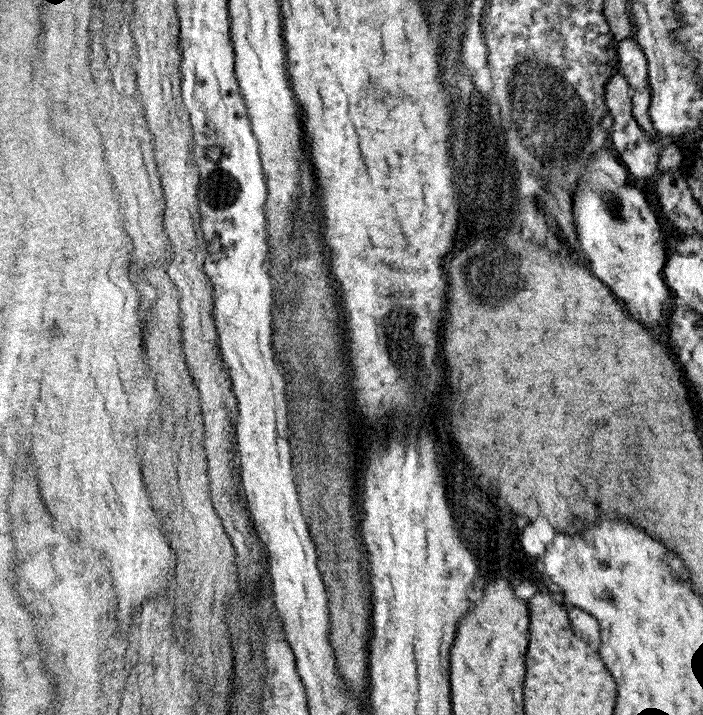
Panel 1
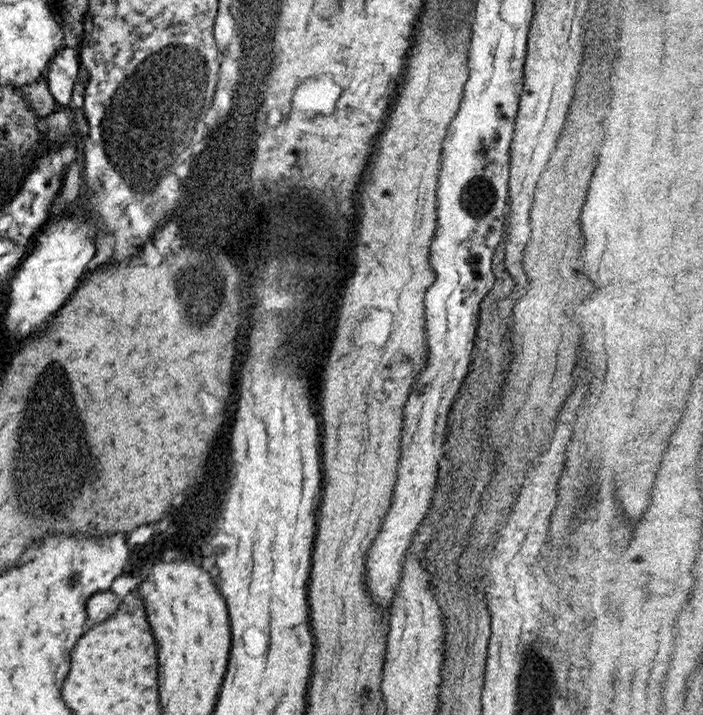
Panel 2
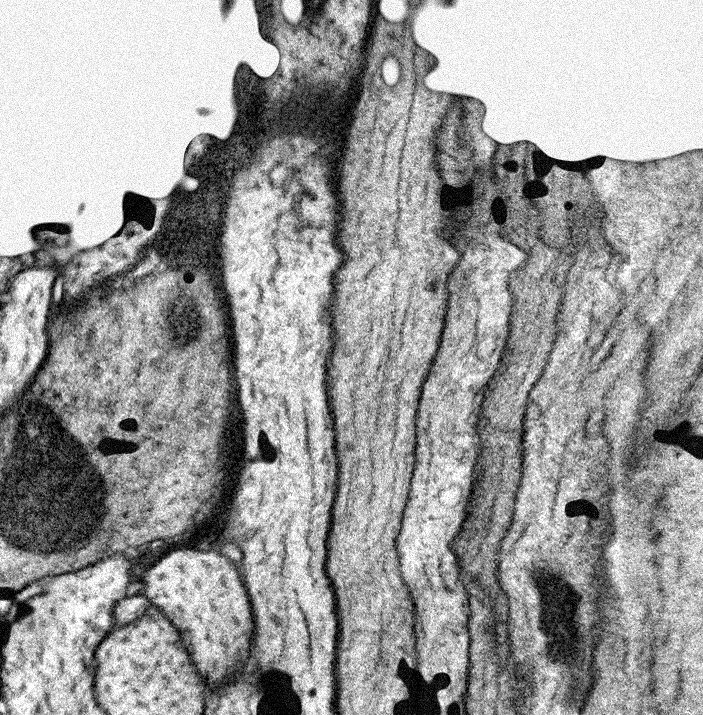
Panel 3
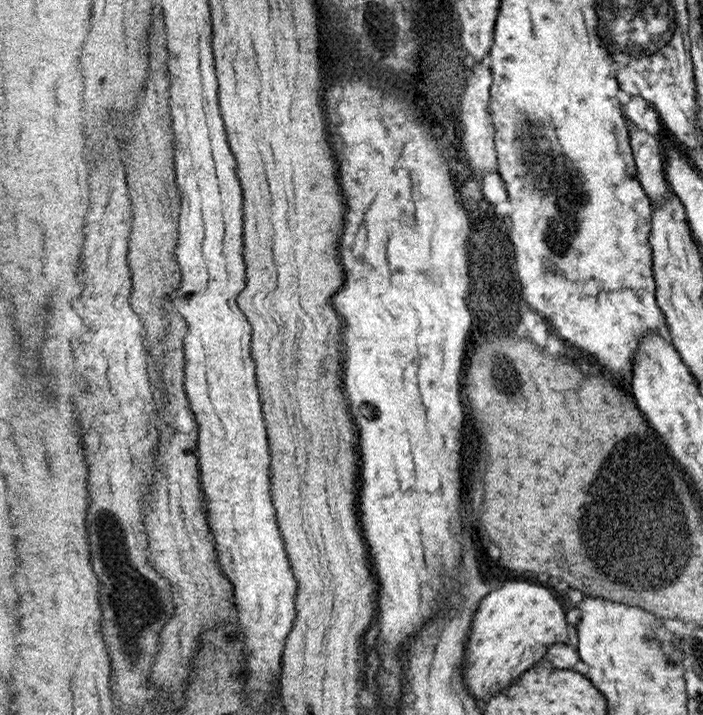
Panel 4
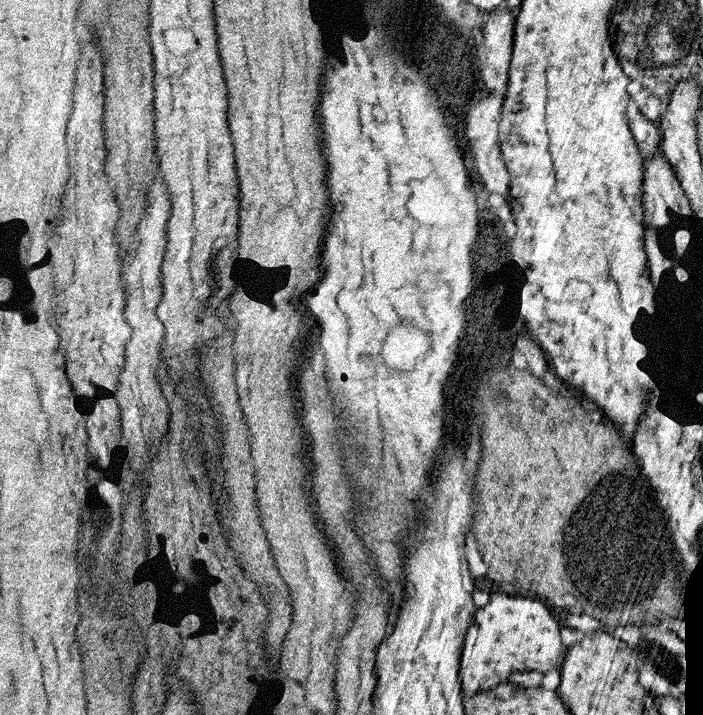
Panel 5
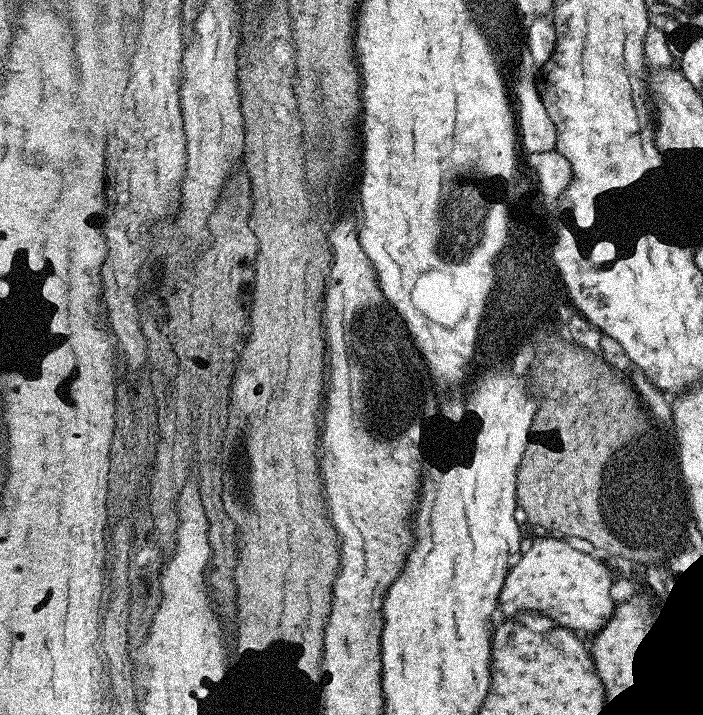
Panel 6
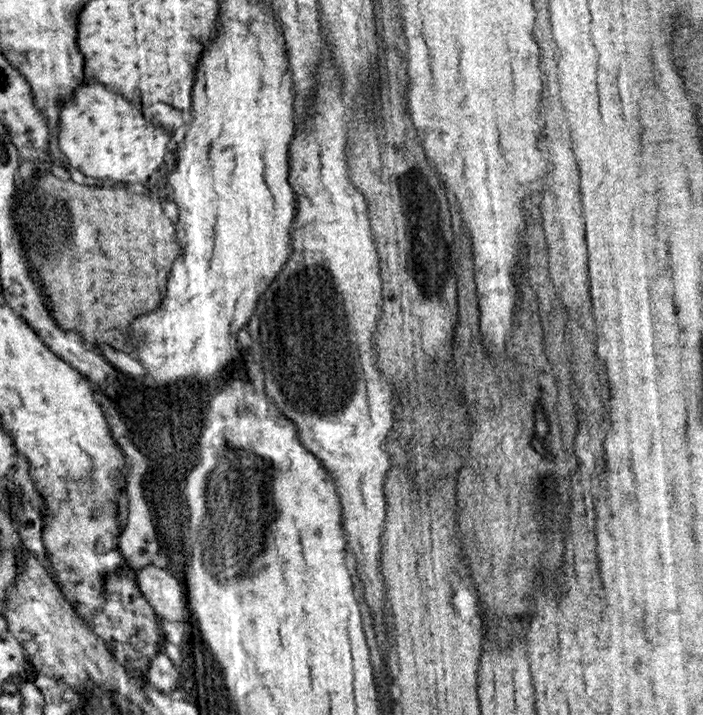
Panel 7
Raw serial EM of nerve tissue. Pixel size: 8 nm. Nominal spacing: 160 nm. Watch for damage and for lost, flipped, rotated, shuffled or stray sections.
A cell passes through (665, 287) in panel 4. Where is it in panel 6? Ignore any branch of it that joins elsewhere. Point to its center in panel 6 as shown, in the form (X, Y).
(686, 136)

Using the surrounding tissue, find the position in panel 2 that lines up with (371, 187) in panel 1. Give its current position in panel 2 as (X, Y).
(334, 191)

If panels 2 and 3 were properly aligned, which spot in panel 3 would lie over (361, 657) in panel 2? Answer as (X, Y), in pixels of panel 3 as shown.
(394, 640)

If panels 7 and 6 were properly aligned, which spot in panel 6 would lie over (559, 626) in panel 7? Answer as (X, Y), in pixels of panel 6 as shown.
(162, 76)

